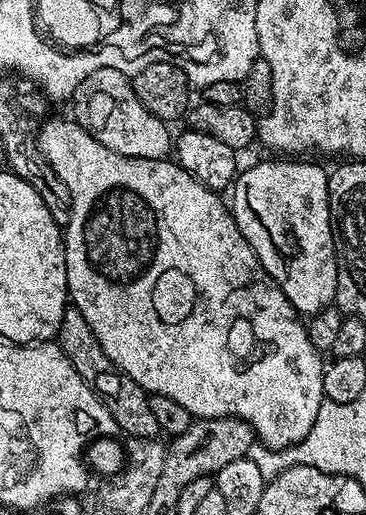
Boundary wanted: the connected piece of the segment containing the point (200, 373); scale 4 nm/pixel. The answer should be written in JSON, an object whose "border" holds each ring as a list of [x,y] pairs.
{"border":[[[47,117],[42,120],[43,128],[39,131],[39,139],[37,138],[37,146],[39,151],[49,161],[49,165],[53,169],[53,173],[57,177],[61,177],[61,181],[69,189],[71,194],[71,216],[65,224],[65,234],[63,236],[63,248],[65,249],[65,265],[67,266],[67,294],[70,302],[81,313],[81,317],[85,317],[88,322],[89,329],[93,331],[96,338],[99,339],[101,349],[109,361],[117,364],[120,371],[126,373],[133,381],[137,381],[137,385],[141,385],[143,390],[153,395],[164,395],[165,397],[173,397],[173,401],[177,401],[181,405],[185,405],[185,409],[189,409],[189,413],[195,419],[216,419],[217,417],[235,416],[236,419],[244,419],[245,422],[251,424],[255,431],[258,442],[263,443],[266,447],[272,449],[277,447],[291,447],[294,443],[299,443],[309,433],[309,429],[313,429],[313,421],[317,421],[317,413],[321,409],[321,405],[325,401],[323,394],[323,372],[325,370],[325,359],[321,352],[313,345],[313,341],[309,337],[304,320],[301,318],[295,306],[288,301],[285,293],[274,283],[269,276],[267,270],[259,264],[257,253],[253,253],[251,242],[240,233],[235,224],[235,217],[231,214],[228,204],[223,203],[216,192],[211,191],[205,185],[198,183],[193,176],[188,173],[184,167],[180,167],[178,162],[166,159],[142,159],[141,157],[125,157],[121,153],[113,153],[113,149],[105,149],[105,145],[101,145],[101,141],[94,139],[90,133],[76,123],[74,118],[67,119],[51,119]]]}

